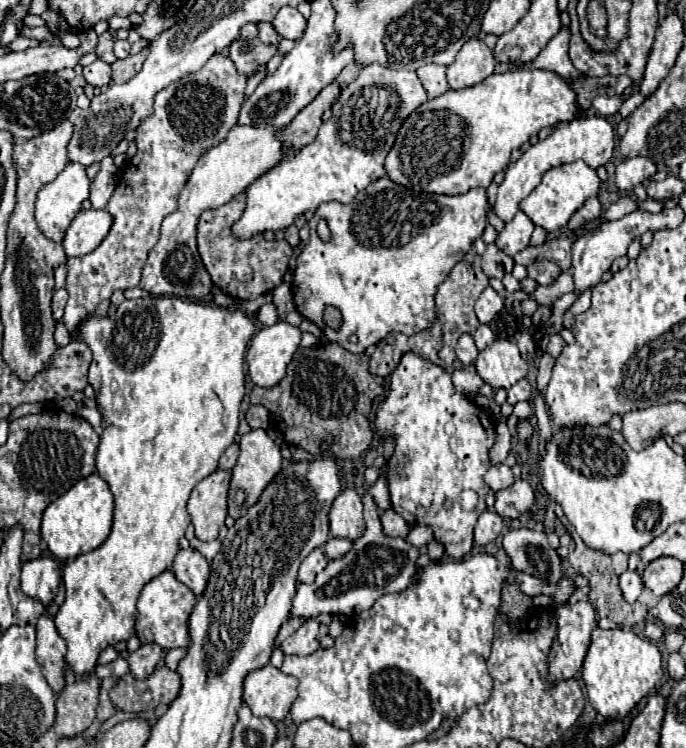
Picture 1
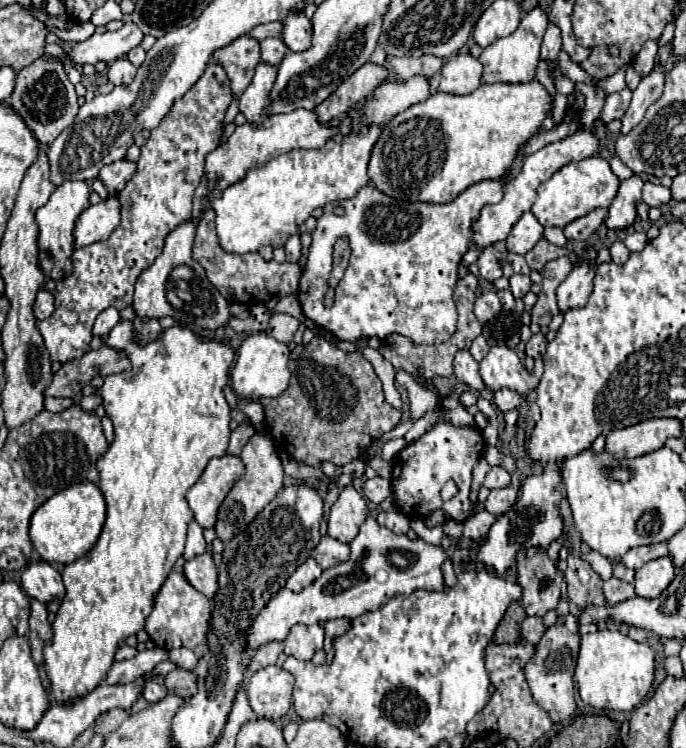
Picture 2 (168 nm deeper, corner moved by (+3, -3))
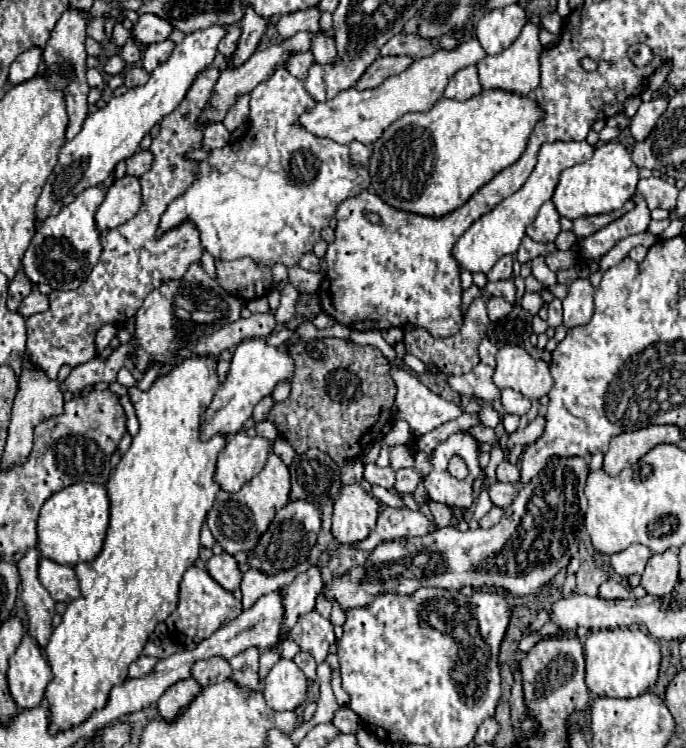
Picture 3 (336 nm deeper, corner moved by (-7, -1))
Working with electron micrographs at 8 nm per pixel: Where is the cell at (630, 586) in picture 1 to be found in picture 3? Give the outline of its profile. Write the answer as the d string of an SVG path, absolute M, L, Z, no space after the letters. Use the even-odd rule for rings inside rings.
M608 580L608 582L604 582L600 586L598 596L604 598L604 600L616 600L616 598L630 598L630 592L628 592L628 588L622 582Z

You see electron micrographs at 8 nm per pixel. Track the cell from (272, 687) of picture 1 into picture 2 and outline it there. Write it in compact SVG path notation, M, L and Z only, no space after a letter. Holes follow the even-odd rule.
M266 666L246 682L250 706L258 718L278 720L292 706L294 676L278 666Z

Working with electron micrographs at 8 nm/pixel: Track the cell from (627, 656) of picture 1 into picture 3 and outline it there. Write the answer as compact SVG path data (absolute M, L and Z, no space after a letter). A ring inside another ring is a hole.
M598 630L584 642L586 684L600 698L636 698L650 692L658 680L660 644L642 630Z

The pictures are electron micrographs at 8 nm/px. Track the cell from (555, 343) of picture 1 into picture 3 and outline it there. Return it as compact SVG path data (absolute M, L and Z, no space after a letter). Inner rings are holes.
M506 344L496 354L494 384L500 390L514 388L530 400L540 400L552 390L554 380L548 363L536 361L521 346Z

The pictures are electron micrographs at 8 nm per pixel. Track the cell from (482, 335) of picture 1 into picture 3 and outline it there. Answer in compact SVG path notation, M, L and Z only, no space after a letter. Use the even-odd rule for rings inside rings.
M484 338L482 340L482 344L480 344L480 360L484 362L484 364L488 364L488 366L496 366L496 362L494 362L494 356L496 356L496 352L498 352L498 346L490 342L488 338Z

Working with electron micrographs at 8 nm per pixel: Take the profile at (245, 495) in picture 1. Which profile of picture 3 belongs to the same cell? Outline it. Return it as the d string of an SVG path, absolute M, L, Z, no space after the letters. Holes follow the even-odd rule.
M270 452L266 466L260 474L256 474L248 484L244 484L238 492L218 492L216 502L212 510L208 512L208 528L212 536L222 544L224 552L236 554L236 552L248 552L256 546L258 538L266 532L268 524L272 522L278 508L286 506L290 500L290 472L288 466Z

